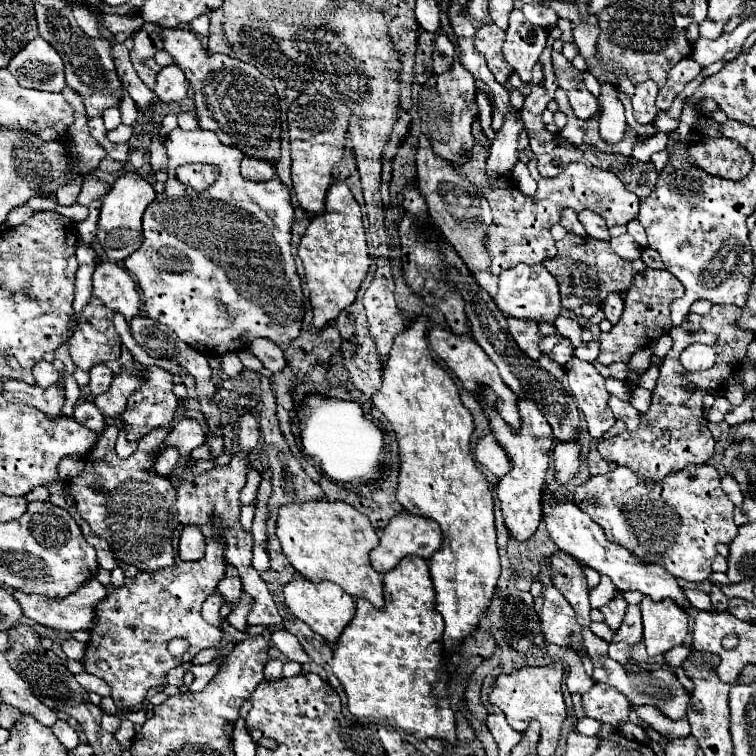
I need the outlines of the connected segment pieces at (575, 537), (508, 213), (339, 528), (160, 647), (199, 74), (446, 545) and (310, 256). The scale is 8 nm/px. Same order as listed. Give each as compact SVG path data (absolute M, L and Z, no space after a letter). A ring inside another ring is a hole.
M544 496L542 506L544 506L544 514L546 514L548 534L562 552L578 558L578 562L584 562L586 566L594 568L598 574L608 576L618 590L638 590L638 592L650 596L654 602L672 598L686 610L690 608L690 602L682 594L680 584L672 574L668 574L660 564L644 564L630 550L608 542L604 536L604 530L600 530L600 526L588 514L584 514L576 504L550 502L550 496Z
M476 140L472 154L464 154L464 162L454 162L452 166L460 176L468 178L468 182L472 182L478 190L482 190L484 198L490 202L494 220L488 228L488 234L484 236L484 244L490 254L490 270L496 276L502 270L516 266L518 262L540 264L552 258L552 254L556 254L556 246L550 236L550 226L560 220L560 214L564 208L574 208L576 212L592 210L600 214L608 226L626 224L638 214L640 198L632 194L624 186L624 182L620 182L612 172L604 172L582 162L568 164L556 178L542 180L534 196L526 196L516 188L512 176L490 178L486 174L488 148L490 148L490 142L488 146L484 146L484 142Z
M304 502L300 506L282 506L276 520L276 536L290 564L312 582L330 580L350 596L366 598L376 608L384 606L382 576L372 568L368 554L378 544L378 534L364 514L346 502Z
M215 522L216 534L206 538L206 556L198 562L176 562L170 568L164 568L160 572L140 572L136 578L126 578L124 586L116 588L112 594L108 594L100 604L98 604L98 622L90 630L90 642L88 650L84 656L84 666L86 672L104 678L110 688L112 688L112 700L116 702L118 708L132 710L134 706L142 704L148 690L152 686L162 686L166 680L168 670L176 668L180 662L190 662L200 650L212 648L222 640L222 630L204 622L200 616L200 606L202 602L216 590L216 584L224 576L226 570L226 560L224 560L224 540L222 540L222 530L219 523ZM172 638L186 638L190 642L188 652L182 658L174 658L168 652L168 642Z
M146 22L144 28L148 34L160 36L164 50L174 58L176 66L186 74L192 90L194 90L194 100L196 100L196 114L202 130L212 130L218 134L218 138L230 146L240 148L246 156L256 156L256 158L266 158L268 162L278 160L280 156L280 106L278 106L278 94L274 88L274 82L266 78L256 66L246 64L236 58L228 58L226 54L208 54L196 34L190 30L180 30L180 28L162 28L158 24Z
M426 318L414 320L404 332L400 332L394 338L390 358L382 372L382 386L372 398L372 404L388 418L400 446L400 474L396 500L404 506L404 510L434 518L442 528L442 546L432 554L428 566L436 590L436 610L442 614L446 622L444 652L454 652L464 642L464 638L478 628L482 615L488 610L488 596L494 594L500 576L500 560L496 548L494 498L484 480L484 474L478 470L470 454L470 438L474 428L472 414L460 402L456 384L450 378L450 374L446 374L446 370L432 358L426 340Z
M334 182L326 194L326 210L316 216L298 244L298 256L304 264L310 304L314 310L314 326L324 328L346 306L356 300L356 292L368 274L370 254L364 238L362 212L354 194L344 182Z

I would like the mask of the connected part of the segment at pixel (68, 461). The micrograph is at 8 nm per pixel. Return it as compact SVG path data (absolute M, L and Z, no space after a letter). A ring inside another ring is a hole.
M66 456L60 460L58 464L58 474L62 480L70 480L76 474L80 474L84 470L84 460L80 456Z

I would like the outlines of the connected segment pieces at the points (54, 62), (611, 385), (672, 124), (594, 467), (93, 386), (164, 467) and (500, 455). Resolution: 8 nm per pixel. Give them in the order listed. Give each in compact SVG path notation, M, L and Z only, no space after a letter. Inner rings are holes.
M44 38L28 42L26 48L12 58L8 70L24 88L62 92L66 86L62 58Z
M608 378L606 380L606 390L612 394L612 396L618 396L622 402L630 402L630 388L626 384L626 380L616 380L616 378Z
M660 112L660 114L656 116L654 124L656 124L656 128L658 128L660 132L674 132L674 130L678 128L678 120L668 118L668 114L666 114L666 112Z
M590 452L588 454L588 472L590 476L598 476L598 474L608 474L612 470L616 470L618 464L604 460L598 452Z
M98 364L98 366L94 366L90 370L90 384L88 384L88 388L92 390L94 396L98 396L104 390L108 390L110 382L112 382L112 370L108 370L104 364Z
M168 446L168 448L158 456L158 460L156 460L156 472L158 472L160 476L168 476L170 470L174 468L176 460L178 460L178 448L176 448L176 446Z
M486 434L484 438L478 440L476 450L474 450L476 460L488 468L496 478L504 476L510 470L510 460L506 456L506 452L496 444L496 438L492 434Z

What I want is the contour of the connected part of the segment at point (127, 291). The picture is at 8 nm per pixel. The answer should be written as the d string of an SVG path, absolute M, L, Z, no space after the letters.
M98 262L92 274L92 296L102 300L110 310L124 314L130 322L140 310L140 294L132 276L114 262Z

